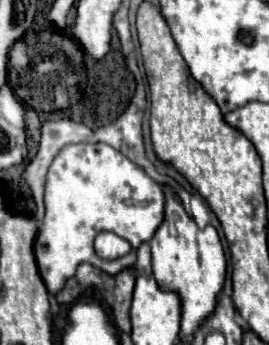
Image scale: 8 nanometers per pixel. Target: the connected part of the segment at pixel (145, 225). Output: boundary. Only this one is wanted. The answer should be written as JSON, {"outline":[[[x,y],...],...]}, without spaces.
{"outline":[[[69,144],[59,150],[55,160],[49,166],[47,182],[45,182],[45,218],[35,238],[35,260],[39,274],[49,290],[49,294],[57,294],[65,288],[65,282],[75,276],[77,266],[91,264],[105,274],[115,276],[117,272],[129,266],[113,266],[113,262],[103,260],[93,250],[93,240],[99,232],[115,232],[123,236],[127,242],[133,242],[137,248],[141,242],[149,242],[163,222],[165,216],[165,194],[163,188],[153,182],[137,164],[133,164],[127,156],[119,150],[111,148],[109,144]]]}

